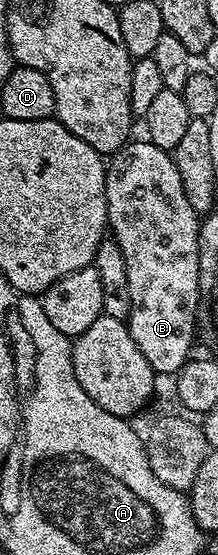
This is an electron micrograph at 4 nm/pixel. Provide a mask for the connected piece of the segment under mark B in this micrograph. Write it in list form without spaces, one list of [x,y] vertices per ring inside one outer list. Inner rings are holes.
[[[147,140],[136,141],[111,155],[104,171],[107,229],[126,260],[132,305],[126,319],[130,336],[156,375],[174,376],[193,353],[192,341],[198,335],[200,218],[186,201],[182,176],[178,176],[171,153]]]

